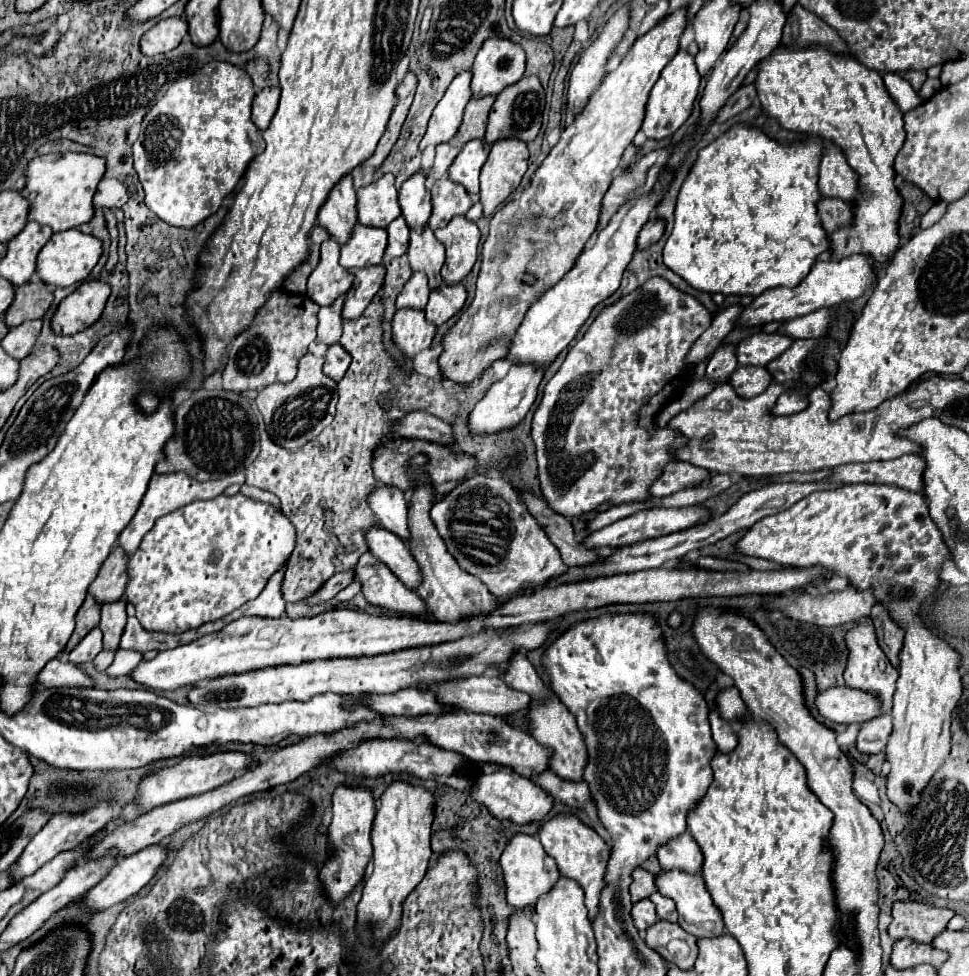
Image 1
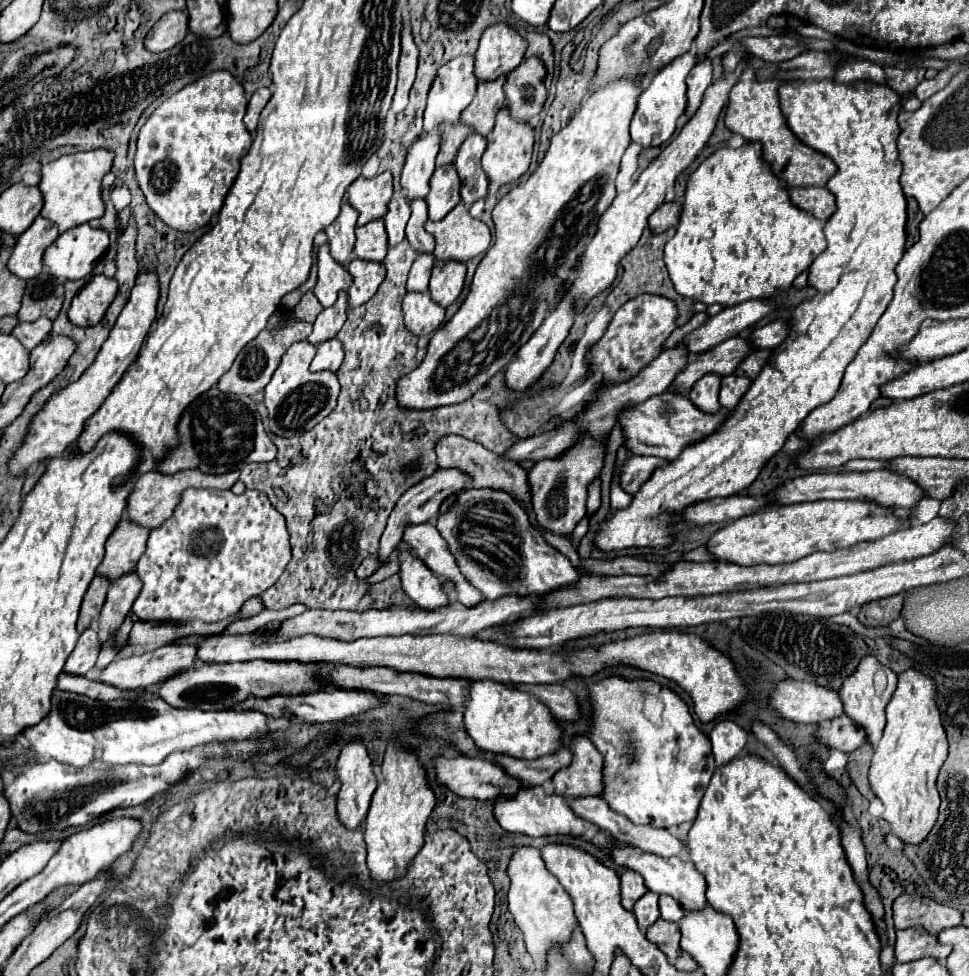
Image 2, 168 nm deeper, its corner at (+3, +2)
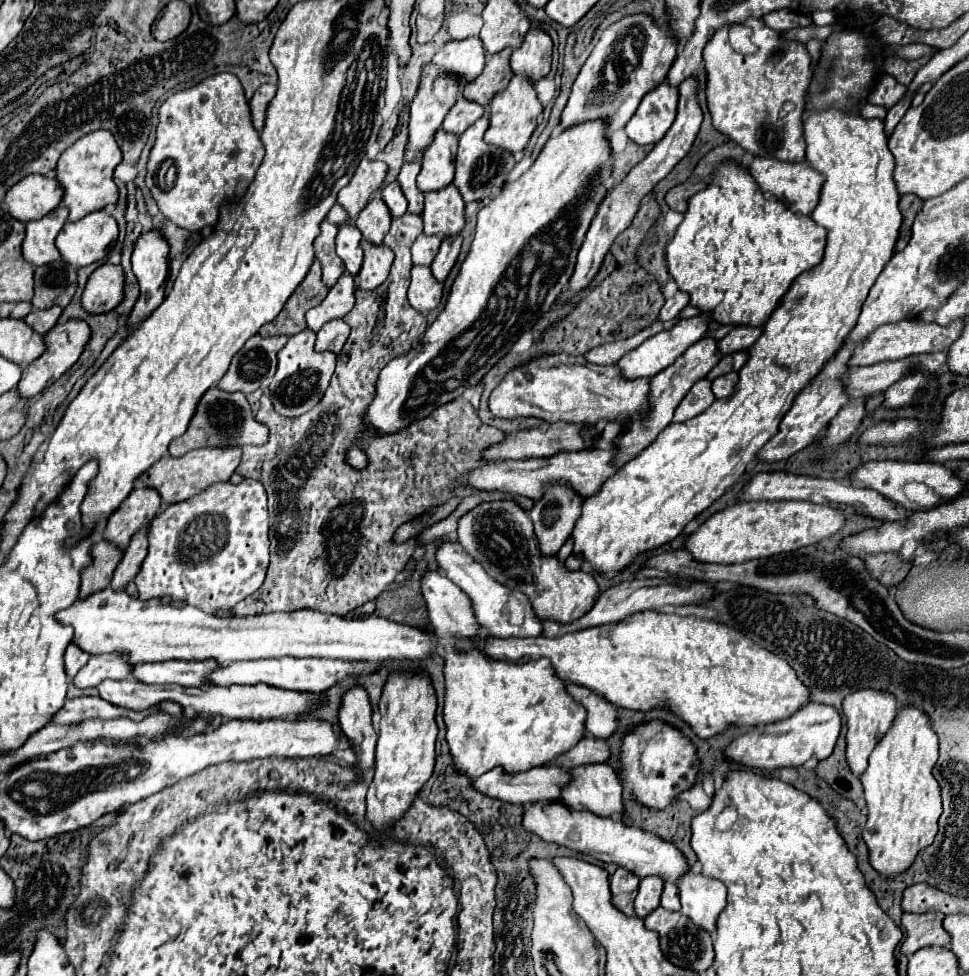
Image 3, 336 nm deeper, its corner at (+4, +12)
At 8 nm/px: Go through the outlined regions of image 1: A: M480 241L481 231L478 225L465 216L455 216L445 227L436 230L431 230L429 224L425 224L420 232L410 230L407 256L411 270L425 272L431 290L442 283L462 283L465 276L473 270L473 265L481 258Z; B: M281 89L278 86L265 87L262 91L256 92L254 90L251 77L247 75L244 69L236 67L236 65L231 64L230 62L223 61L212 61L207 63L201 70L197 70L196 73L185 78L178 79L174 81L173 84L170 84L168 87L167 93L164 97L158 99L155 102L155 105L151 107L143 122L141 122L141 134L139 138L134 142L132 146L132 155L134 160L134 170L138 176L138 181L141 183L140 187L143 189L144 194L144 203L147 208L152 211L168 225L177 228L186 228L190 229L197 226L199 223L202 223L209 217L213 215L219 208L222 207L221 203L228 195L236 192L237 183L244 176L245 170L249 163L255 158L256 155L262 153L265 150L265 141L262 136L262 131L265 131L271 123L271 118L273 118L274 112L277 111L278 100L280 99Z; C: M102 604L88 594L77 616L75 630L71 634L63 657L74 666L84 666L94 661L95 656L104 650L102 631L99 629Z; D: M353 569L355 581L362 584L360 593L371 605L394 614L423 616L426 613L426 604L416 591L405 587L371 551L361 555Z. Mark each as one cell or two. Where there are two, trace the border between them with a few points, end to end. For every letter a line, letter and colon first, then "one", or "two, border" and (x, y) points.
A: two, border (434, 230), (434, 236), (444, 247), (444, 260), (439, 269), (443, 282)
B: two, border (256, 92), (251, 102), (250, 118), (261, 132)
C: two, border (97, 626), (80, 641), (65, 657)
D: one

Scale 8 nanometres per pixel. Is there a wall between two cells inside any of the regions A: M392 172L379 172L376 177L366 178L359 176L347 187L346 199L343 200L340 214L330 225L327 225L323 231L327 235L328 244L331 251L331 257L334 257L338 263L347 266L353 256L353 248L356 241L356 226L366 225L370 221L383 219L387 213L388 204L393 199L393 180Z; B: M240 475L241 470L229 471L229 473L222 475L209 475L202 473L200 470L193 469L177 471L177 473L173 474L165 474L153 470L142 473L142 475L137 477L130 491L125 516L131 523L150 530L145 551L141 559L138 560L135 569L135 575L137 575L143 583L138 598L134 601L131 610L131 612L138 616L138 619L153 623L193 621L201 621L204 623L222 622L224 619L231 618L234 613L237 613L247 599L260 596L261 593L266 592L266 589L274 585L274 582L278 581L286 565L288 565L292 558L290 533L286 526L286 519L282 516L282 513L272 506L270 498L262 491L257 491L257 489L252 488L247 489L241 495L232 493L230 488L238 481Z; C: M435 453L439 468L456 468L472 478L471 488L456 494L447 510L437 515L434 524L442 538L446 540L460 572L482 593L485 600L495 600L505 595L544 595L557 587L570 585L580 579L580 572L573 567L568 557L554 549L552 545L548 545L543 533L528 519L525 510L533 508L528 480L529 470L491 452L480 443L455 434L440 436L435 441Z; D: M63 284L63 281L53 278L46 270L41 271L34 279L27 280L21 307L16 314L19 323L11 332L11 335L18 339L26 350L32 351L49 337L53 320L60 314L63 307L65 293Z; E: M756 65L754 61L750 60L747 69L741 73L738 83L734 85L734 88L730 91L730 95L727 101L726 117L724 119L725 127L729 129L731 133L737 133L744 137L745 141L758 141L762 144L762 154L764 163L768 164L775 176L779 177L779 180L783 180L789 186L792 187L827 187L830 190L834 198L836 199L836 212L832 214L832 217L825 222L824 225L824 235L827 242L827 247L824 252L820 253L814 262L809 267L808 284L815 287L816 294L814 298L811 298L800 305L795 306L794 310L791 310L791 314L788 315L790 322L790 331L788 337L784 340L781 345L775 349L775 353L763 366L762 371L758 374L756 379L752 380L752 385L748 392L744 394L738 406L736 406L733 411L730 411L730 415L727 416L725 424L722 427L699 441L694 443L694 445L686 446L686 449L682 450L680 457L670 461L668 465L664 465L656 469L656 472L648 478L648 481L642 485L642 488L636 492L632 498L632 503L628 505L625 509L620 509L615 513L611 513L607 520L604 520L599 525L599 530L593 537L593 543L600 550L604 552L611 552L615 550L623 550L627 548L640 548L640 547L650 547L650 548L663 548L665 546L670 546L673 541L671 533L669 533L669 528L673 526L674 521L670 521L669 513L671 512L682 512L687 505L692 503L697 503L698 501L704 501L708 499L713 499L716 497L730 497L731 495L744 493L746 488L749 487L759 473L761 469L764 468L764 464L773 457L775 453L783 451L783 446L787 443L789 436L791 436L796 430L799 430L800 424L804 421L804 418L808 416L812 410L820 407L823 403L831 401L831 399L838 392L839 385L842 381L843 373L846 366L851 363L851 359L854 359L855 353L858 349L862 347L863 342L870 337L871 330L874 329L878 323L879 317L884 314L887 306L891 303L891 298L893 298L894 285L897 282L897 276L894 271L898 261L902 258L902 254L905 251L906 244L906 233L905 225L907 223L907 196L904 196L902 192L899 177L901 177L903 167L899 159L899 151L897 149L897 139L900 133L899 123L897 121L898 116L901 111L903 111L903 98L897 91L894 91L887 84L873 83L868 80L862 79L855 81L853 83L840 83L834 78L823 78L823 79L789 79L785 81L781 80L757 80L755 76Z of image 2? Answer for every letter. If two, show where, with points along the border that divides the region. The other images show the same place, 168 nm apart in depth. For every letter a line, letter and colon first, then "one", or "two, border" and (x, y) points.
A: two, border (346, 199), (358, 212), (357, 225)
B: two, border (229, 490), (186, 488), (181, 493), (180, 500), (167, 519), (156, 528), (150, 530)
C: two, border (471, 487), (489, 486), (503, 490), (510, 494), (525, 509)
D: two, border (52, 320), (42, 316), (32, 321), (19, 322)
E: two, border (782, 81), (776, 90), (785, 123), (795, 136), (825, 154), (837, 168), (825, 185)

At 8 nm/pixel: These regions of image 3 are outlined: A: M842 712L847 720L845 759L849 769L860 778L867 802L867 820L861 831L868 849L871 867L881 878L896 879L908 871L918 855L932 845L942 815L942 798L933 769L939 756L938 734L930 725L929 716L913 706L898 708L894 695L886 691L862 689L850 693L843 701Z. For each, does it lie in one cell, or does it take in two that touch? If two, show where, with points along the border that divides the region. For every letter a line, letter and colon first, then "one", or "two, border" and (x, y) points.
A: two, border (899, 709), (892, 724), (868, 756), (866, 768), (860, 777)

